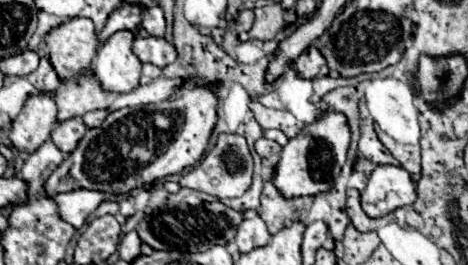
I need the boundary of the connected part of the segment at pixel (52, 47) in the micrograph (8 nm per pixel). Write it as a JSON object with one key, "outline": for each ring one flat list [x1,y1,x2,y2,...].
{"outline":[[74,17,50,29,44,37,50,63,60,79,80,75,96,57,96,31,88,17]]}

